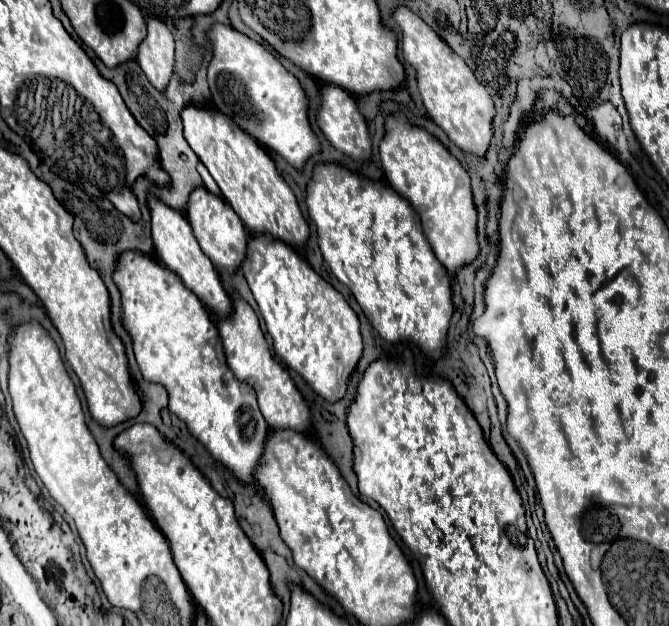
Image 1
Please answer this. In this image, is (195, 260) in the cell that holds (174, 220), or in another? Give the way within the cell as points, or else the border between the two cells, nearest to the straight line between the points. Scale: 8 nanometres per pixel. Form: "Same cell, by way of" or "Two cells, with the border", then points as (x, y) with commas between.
Same cell, by way of (178, 237), (190, 248), (195, 254)

